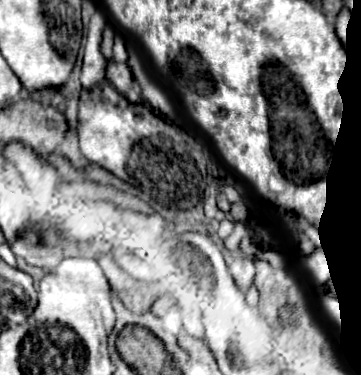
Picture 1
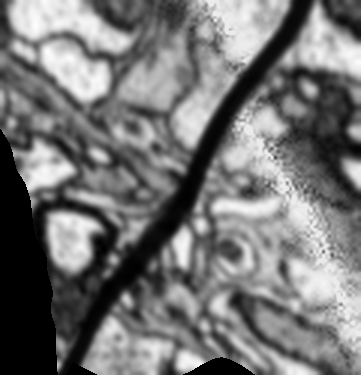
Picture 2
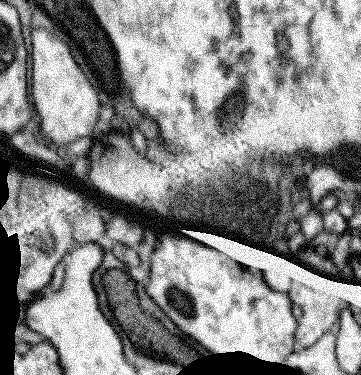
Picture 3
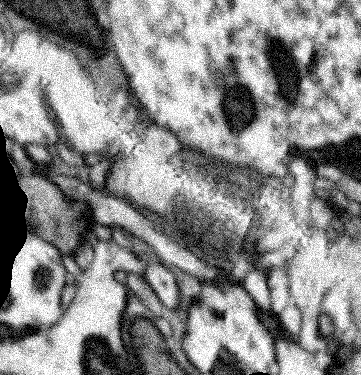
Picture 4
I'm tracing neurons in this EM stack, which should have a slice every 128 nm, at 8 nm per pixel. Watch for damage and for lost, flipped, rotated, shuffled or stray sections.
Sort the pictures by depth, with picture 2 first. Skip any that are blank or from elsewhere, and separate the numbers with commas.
2, 1, 4, 3

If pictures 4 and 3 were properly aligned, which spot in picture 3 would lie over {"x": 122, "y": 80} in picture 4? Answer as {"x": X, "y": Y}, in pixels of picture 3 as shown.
{"x": 126, "y": 74}

